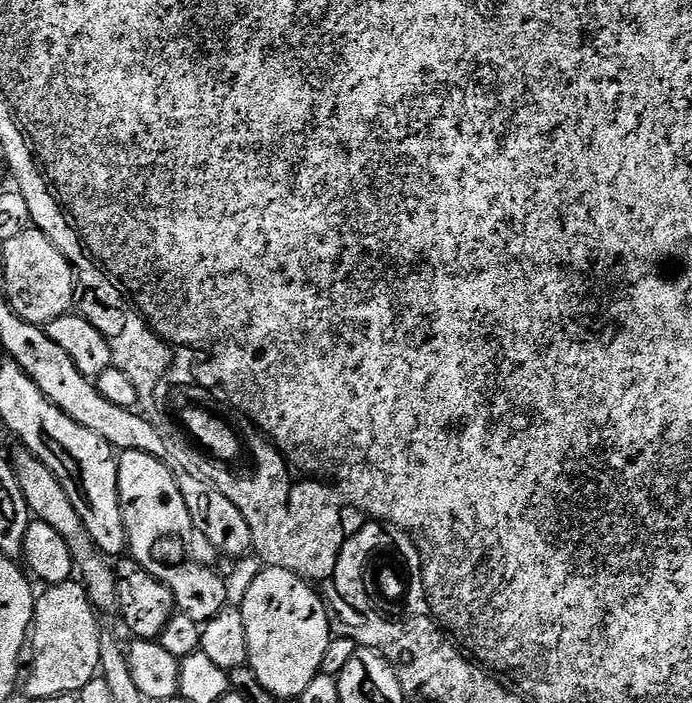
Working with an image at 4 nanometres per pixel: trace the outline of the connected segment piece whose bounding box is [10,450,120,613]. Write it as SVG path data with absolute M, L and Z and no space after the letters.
M20 450L20 453L16 457L12 456L10 461L31 515L42 522L50 522L50 526L54 526L54 530L58 530L58 534L62 534L62 538L66 538L66 546L70 546L70 554L76 559L78 576L88 590L92 607L101 613L115 613L120 602L116 585L116 569L111 563L108 565L109 557L101 552L90 538L78 510L74 510L74 502L70 502L70 498L62 486L62 482L58 482L56 475L37 456L27 450Z

